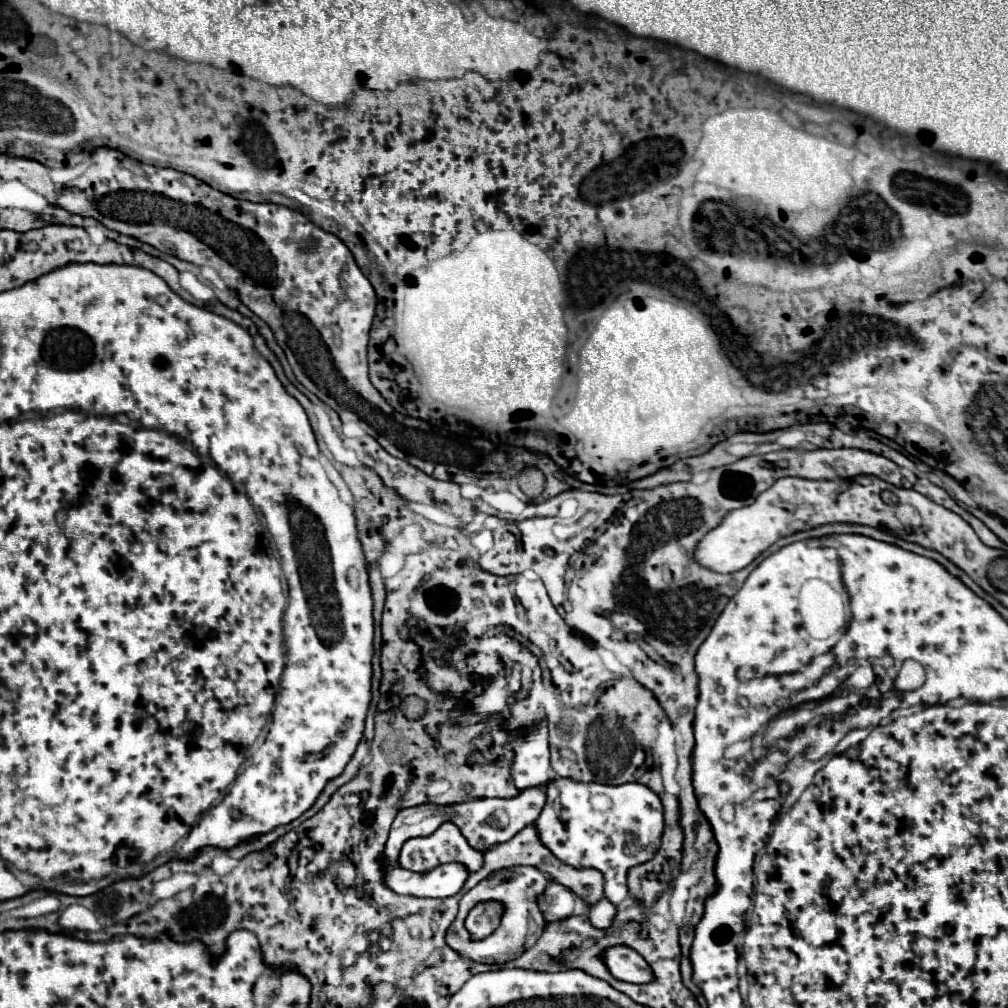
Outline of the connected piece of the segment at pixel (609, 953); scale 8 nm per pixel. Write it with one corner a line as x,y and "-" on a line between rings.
609,947
603,953
603,959
613,973
613,977
629,983
651,983
655,979
649,963
629,947

